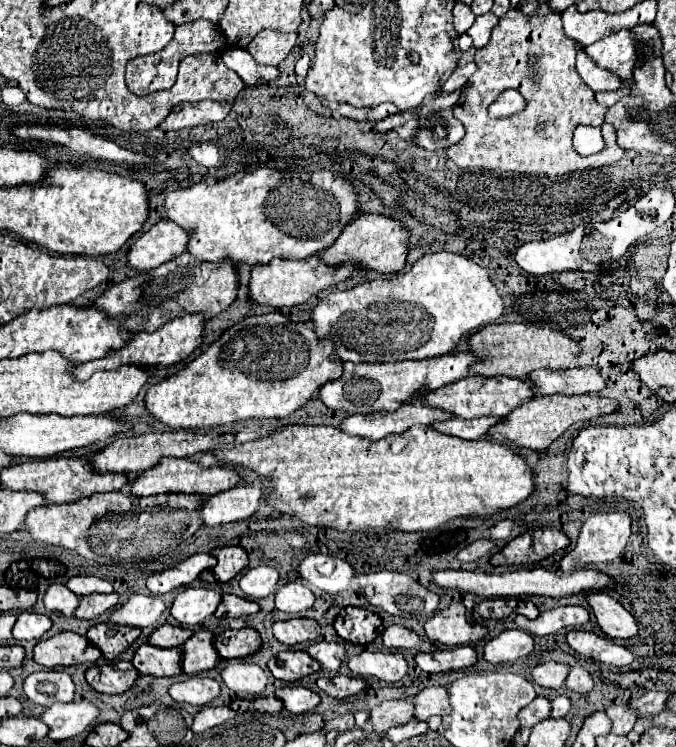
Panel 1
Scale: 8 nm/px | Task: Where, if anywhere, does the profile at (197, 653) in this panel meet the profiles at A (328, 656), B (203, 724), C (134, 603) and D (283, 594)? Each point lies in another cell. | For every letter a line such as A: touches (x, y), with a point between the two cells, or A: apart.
A: apart
B: apart
C: apart
D: apart

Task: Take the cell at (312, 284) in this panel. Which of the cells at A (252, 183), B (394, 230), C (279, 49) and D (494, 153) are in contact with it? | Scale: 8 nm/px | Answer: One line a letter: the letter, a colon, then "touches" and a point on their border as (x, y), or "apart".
A: touches (285, 259)
B: touches (333, 264)
C: apart
D: apart

